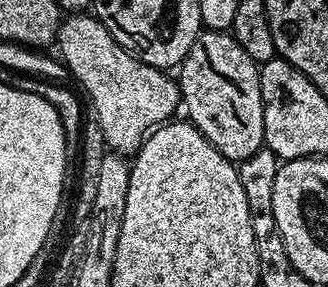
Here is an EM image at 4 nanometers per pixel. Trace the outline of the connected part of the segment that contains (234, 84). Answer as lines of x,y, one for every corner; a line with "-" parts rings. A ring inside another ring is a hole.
203,31
189,47
189,55
177,66
177,84
179,87
179,96
181,98
182,108
187,108
186,116
192,125
196,125
225,155
225,159
233,162
241,162
249,159
258,149
264,148
265,135
265,115
263,114
261,83
259,82
260,66
249,55
245,55
245,50
241,48
241,43
231,36
227,31

